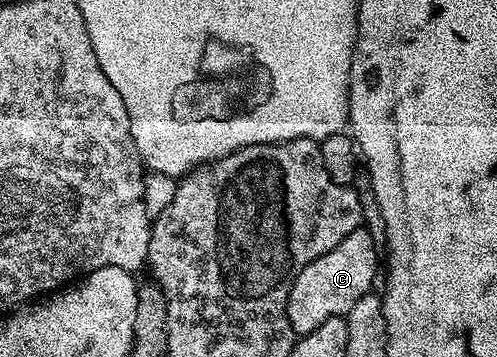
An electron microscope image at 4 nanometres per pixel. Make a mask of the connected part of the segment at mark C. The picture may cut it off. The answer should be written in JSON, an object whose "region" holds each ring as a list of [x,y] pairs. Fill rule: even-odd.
{"region":[[[358,228],[338,247],[334,247],[326,255],[314,259],[294,279],[290,287],[290,295],[286,303],[286,315],[290,319],[290,327],[303,335],[314,331],[314,327],[322,327],[326,319],[331,317],[347,318],[350,307],[362,299],[362,295],[373,292],[376,281],[376,253],[378,246],[370,239],[370,231]]]}

